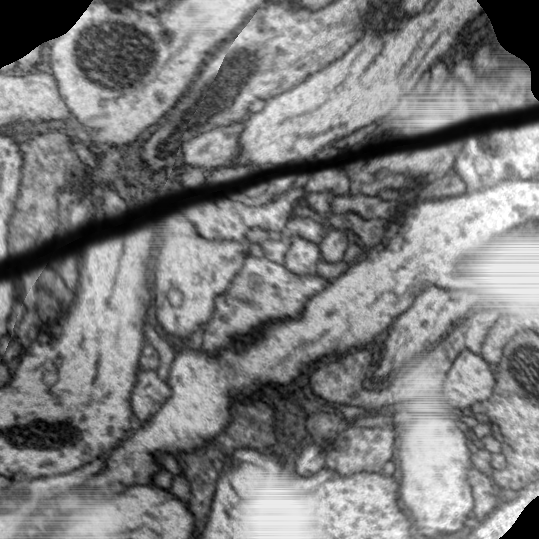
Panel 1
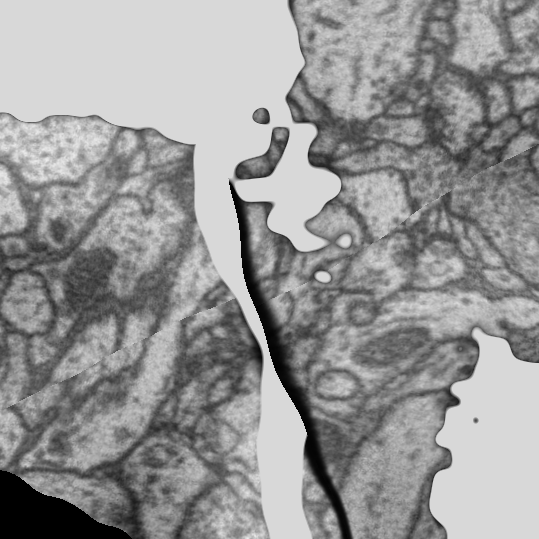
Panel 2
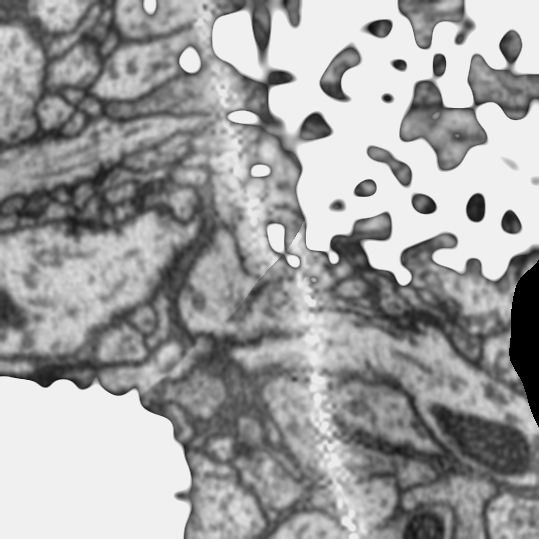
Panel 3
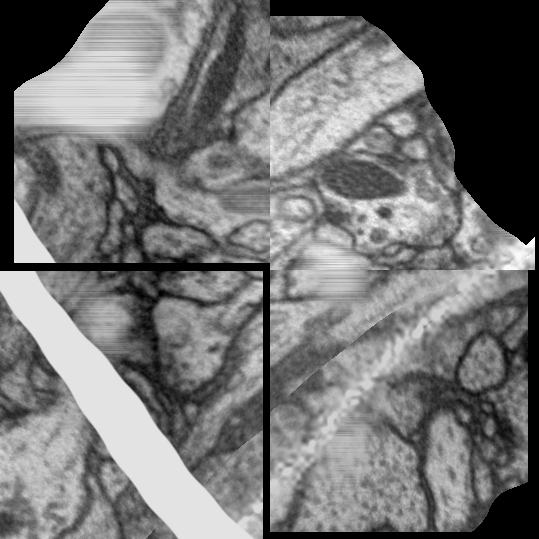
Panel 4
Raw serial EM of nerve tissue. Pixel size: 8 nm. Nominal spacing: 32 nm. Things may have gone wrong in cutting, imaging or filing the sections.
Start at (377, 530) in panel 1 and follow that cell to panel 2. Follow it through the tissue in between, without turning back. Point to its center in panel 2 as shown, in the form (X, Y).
(68, 120)

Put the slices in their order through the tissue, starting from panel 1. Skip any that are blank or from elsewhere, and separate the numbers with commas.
1, 3, 4, 2

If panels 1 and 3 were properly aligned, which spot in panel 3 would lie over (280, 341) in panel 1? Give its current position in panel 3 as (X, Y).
(265, 343)

